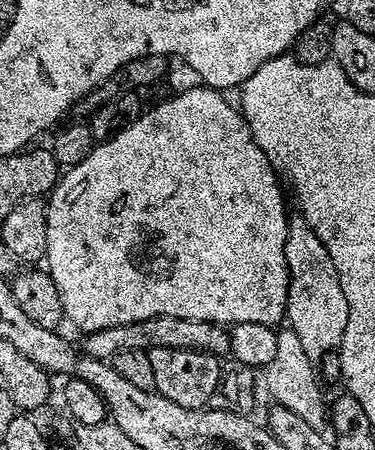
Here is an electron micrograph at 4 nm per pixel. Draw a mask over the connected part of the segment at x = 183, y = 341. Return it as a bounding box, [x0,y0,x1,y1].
[83,316,230,362]

